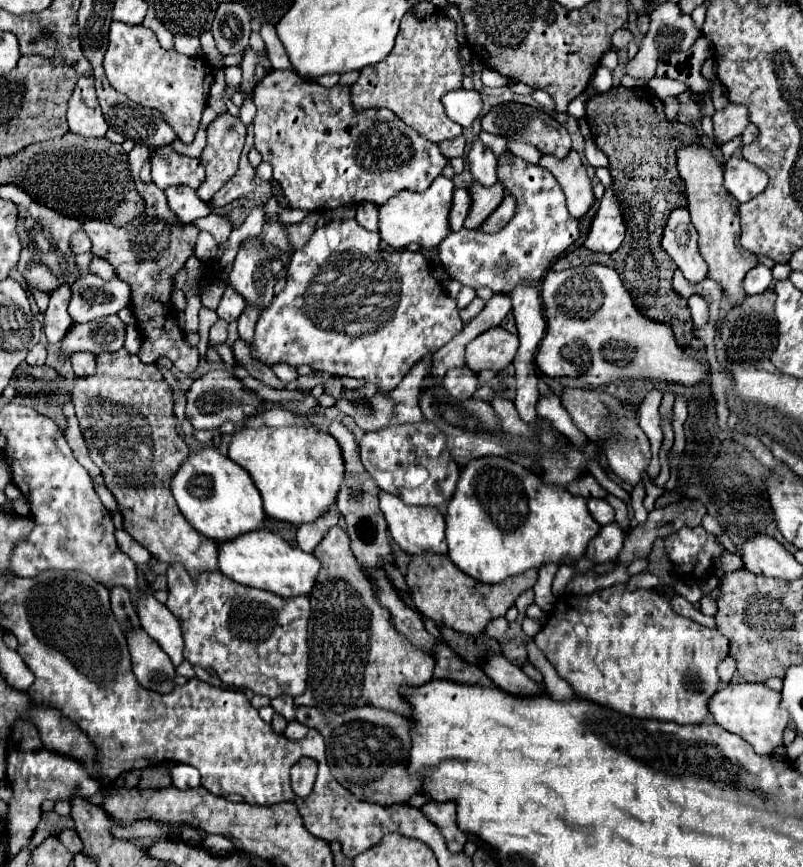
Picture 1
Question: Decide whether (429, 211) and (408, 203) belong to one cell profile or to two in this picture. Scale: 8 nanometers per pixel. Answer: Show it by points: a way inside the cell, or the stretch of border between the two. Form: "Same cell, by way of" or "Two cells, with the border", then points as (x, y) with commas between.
Same cell, by way of (414, 218)

